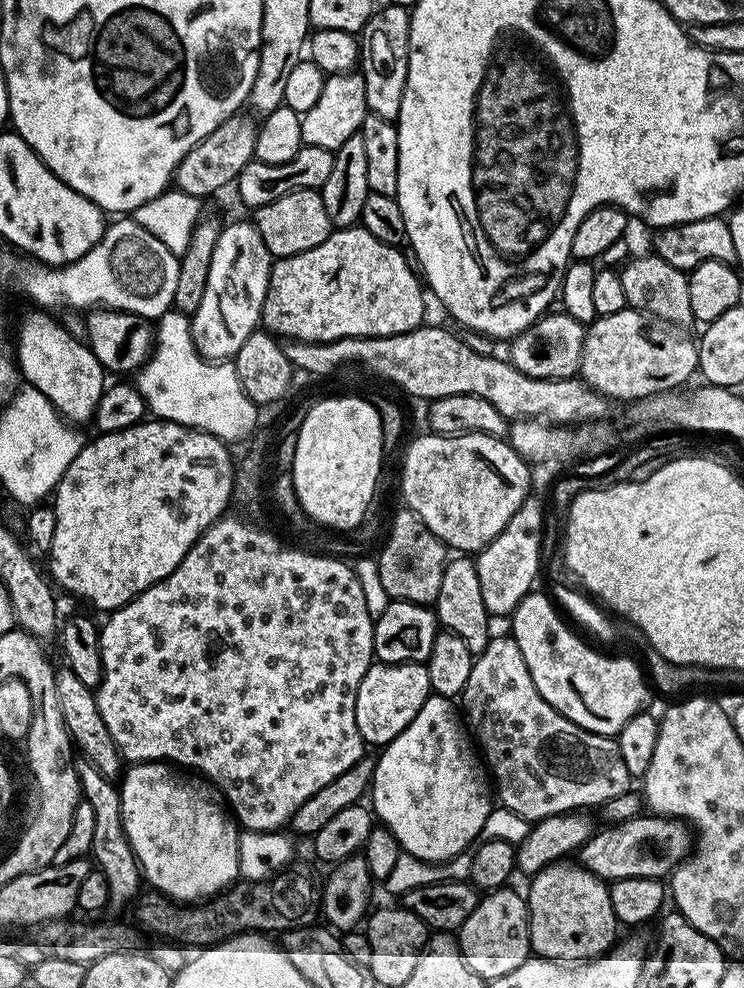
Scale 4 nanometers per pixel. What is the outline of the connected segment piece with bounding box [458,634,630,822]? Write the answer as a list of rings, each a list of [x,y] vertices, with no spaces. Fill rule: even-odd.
[[[510,634],[493,635],[486,650],[473,659],[470,678],[466,678],[466,686],[458,700],[462,705],[467,727],[494,781],[495,795],[498,800],[500,795],[501,802],[514,815],[521,816],[527,822],[560,816],[563,812],[592,810],[588,808],[595,804],[603,806],[629,791],[630,777],[626,762],[622,762],[620,747],[615,739],[588,732],[582,726],[570,722],[562,713],[554,710],[554,706],[550,706],[550,702],[546,702],[542,694],[538,694],[534,678],[530,678],[526,658],[522,658],[522,650],[518,650],[518,642]]]

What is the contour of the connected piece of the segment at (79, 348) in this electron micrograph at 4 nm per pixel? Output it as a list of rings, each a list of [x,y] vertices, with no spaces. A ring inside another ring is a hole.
[[[32,310],[32,313],[14,332],[14,355],[18,372],[24,376],[29,385],[46,394],[48,401],[56,407],[56,411],[73,426],[88,424],[94,410],[98,406],[98,398],[102,398],[106,387],[104,367],[94,358],[88,345],[75,341],[60,325],[59,319],[52,320],[47,311]]]

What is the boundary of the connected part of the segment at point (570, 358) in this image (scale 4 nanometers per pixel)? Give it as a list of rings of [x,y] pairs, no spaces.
[[[552,310],[540,317],[511,341],[513,366],[530,378],[570,380],[579,373],[586,326],[563,310]]]

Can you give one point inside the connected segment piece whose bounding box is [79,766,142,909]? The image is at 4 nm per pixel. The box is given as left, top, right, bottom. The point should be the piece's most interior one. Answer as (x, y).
(114, 856)

